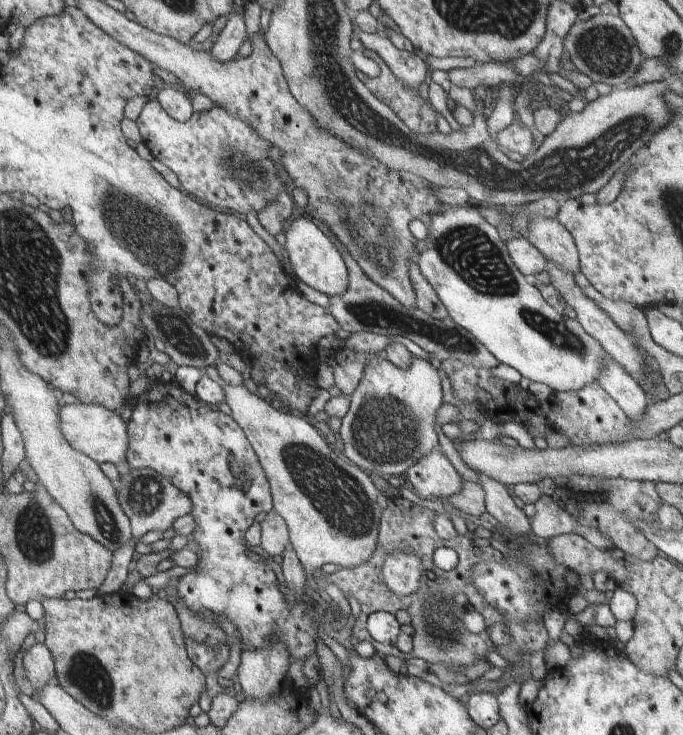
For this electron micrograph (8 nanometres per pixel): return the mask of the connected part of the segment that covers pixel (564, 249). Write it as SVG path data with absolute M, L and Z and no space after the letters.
M536 214L530 220L528 239L534 246L538 247L548 262L556 264L564 272L575 276L581 271L580 252L573 235L558 219L544 218Z

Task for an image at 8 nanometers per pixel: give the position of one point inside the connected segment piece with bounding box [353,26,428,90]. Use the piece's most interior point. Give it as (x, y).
(410, 68)

